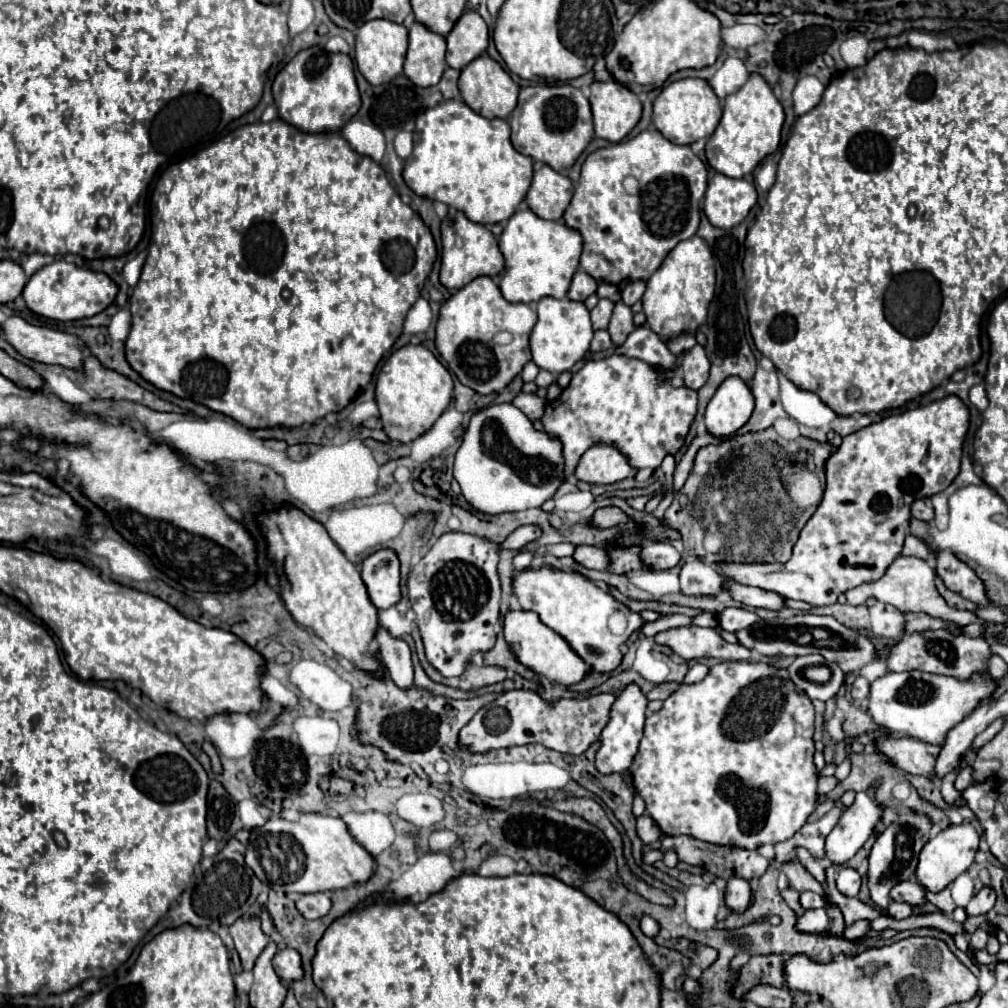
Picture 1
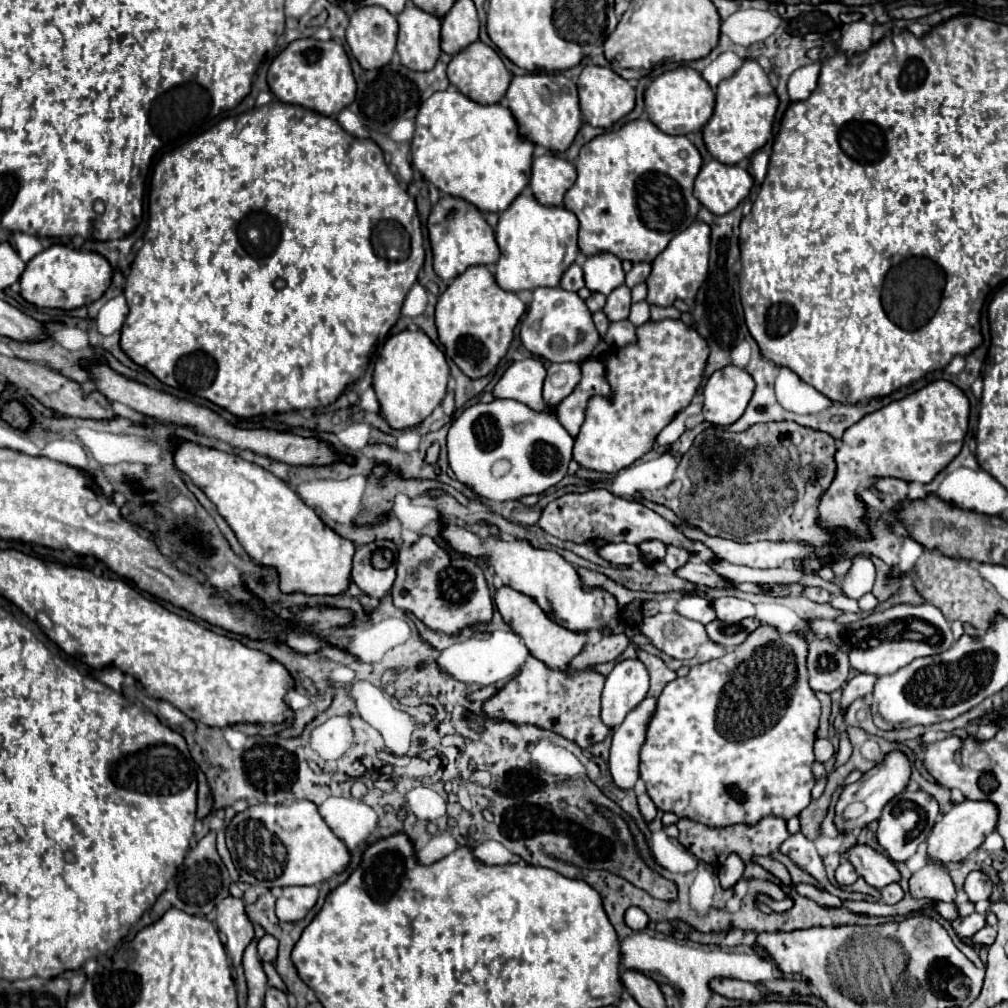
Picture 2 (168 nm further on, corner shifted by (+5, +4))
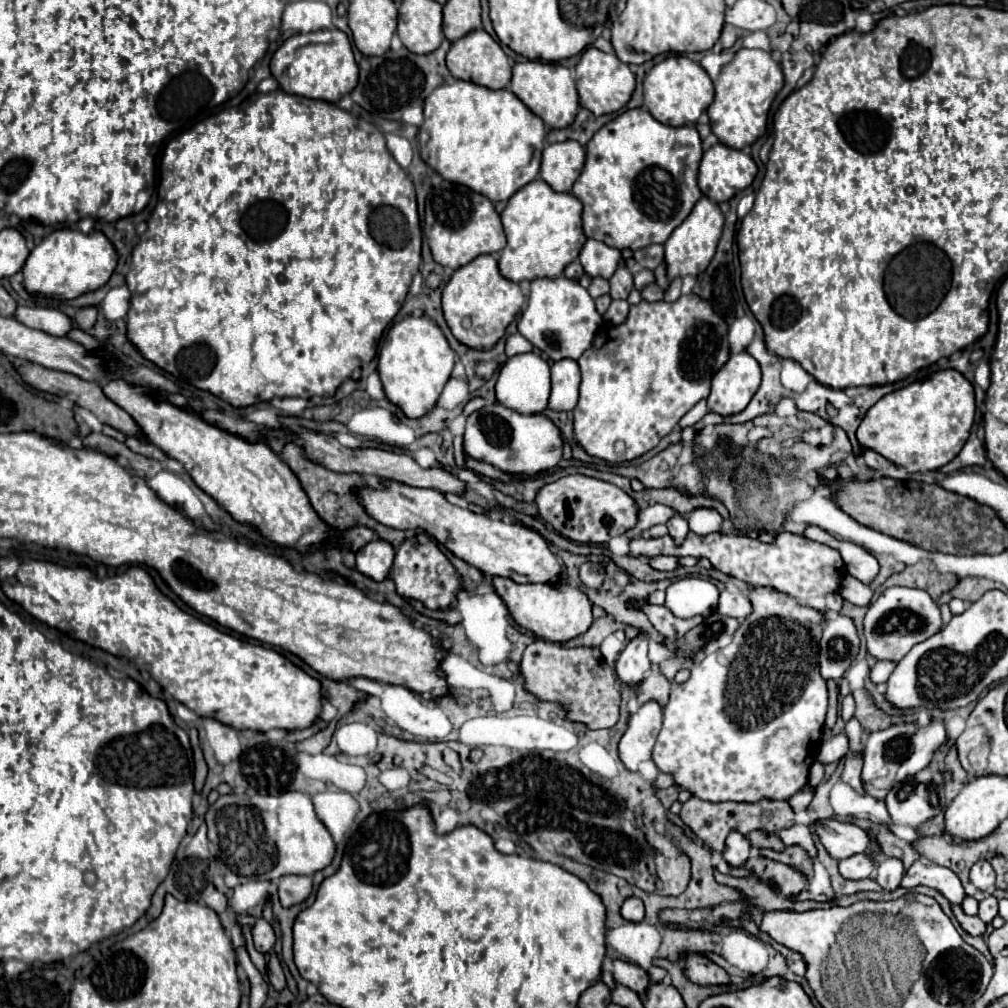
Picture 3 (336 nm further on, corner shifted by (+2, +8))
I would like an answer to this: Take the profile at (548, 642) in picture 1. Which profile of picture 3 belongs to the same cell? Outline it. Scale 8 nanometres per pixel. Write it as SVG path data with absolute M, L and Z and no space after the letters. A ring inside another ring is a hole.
M492 577L492 585L496 593L504 599L508 605L510 615L514 621L532 631L536 637L554 641L554 643L564 643L572 637L578 637L592 625L592 603L588 601L586 593L580 591L578 587L570 585L566 577L558 579L556 585L546 585L546 583L514 583L508 577Z

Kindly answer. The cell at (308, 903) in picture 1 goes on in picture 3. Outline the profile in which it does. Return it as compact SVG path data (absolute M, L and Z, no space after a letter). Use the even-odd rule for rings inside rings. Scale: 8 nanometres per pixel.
M286 875L278 879L278 897L282 907L302 903L312 891L312 877L308 875Z

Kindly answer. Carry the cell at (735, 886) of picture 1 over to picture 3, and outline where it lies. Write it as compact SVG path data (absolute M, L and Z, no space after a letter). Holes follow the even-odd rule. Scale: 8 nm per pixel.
M734 831L726 837L726 847L724 847L724 859L732 865L732 867L740 867L744 865L744 861L750 855L750 841L746 835Z

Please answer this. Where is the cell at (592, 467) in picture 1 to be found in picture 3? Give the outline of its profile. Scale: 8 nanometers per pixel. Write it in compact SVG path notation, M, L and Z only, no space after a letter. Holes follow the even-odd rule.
M694 293L680 295L674 303L650 303L642 299L638 305L630 307L622 325L602 325L594 335L594 345L578 359L582 383L578 405L572 411L578 445L588 455L610 463L632 461L644 455L678 425L686 411L690 411L700 399L708 397L710 381L728 357L728 323L720 313L714 313L714 307L708 301L702 301L702 297ZM616 441L624 443L624 453L616 453Z

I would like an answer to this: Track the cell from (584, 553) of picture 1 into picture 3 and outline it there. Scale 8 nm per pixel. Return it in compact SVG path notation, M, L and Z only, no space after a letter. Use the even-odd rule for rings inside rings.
M780 531L774 537L774 543L760 543L748 535L740 533L708 533L708 535L696 535L688 533L686 541L678 545L670 535L658 537L658 539L642 539L636 537L630 541L630 553L634 557L656 557L656 555L672 555L672 557L708 557L710 563L720 569L726 575L732 575L736 579L742 579L750 585L768 585L776 587L778 591L786 591L798 601L808 601L820 595L834 593L840 585L840 579L844 577L844 561L840 553L824 543L816 543L812 539L806 539L796 533Z

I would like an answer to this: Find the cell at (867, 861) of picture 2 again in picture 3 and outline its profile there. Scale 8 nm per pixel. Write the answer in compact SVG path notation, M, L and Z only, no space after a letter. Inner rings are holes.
M838 819L816 821L814 831L834 859L846 859L856 853L870 853L870 855L880 853L870 835L852 823Z

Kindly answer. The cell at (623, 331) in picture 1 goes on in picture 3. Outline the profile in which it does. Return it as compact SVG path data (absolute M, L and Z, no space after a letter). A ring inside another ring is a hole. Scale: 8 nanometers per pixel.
M618 265L618 269L614 271L614 275L608 281L610 281L610 297L612 299L626 299L630 289L634 287L632 273L628 271L626 265Z

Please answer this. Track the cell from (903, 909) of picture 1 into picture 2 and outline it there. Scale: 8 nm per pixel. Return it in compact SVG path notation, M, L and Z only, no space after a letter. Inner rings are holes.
M891 883L881 889L881 897L887 905L897 905L903 899L903 889L897 883Z

